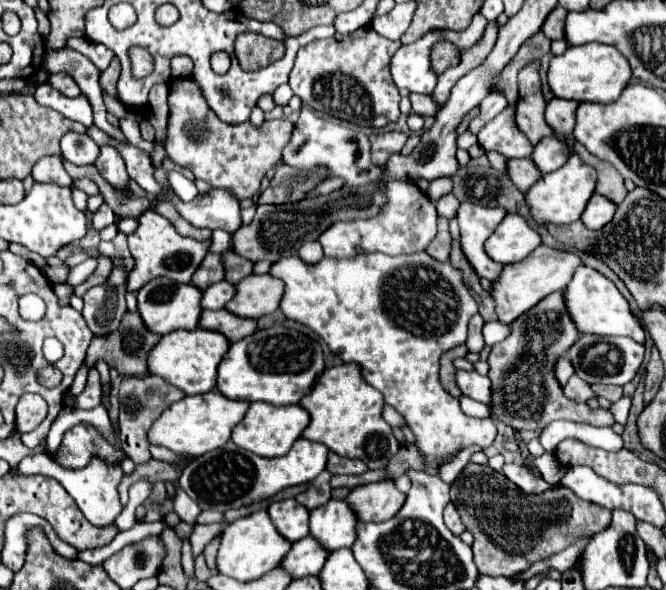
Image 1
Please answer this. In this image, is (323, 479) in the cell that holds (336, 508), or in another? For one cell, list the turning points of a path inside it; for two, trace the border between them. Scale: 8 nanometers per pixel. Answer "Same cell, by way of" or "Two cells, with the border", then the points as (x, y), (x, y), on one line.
Two cells, with the border (310, 512), (313, 509), (319, 508), (321, 505), (327, 504), (332, 498)

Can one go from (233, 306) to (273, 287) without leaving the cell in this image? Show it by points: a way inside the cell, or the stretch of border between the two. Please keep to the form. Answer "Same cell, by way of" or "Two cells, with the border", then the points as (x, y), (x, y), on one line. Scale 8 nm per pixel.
Same cell, by way of (255, 299)

